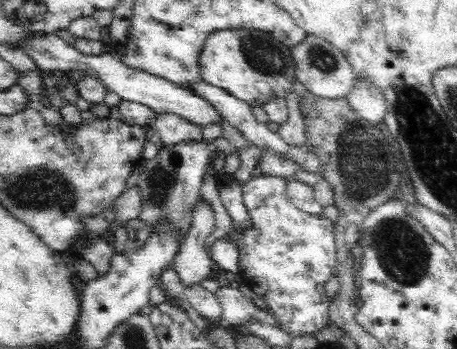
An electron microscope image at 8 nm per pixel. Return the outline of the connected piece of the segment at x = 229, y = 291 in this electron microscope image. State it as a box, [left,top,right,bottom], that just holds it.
[214,285,277,326]

